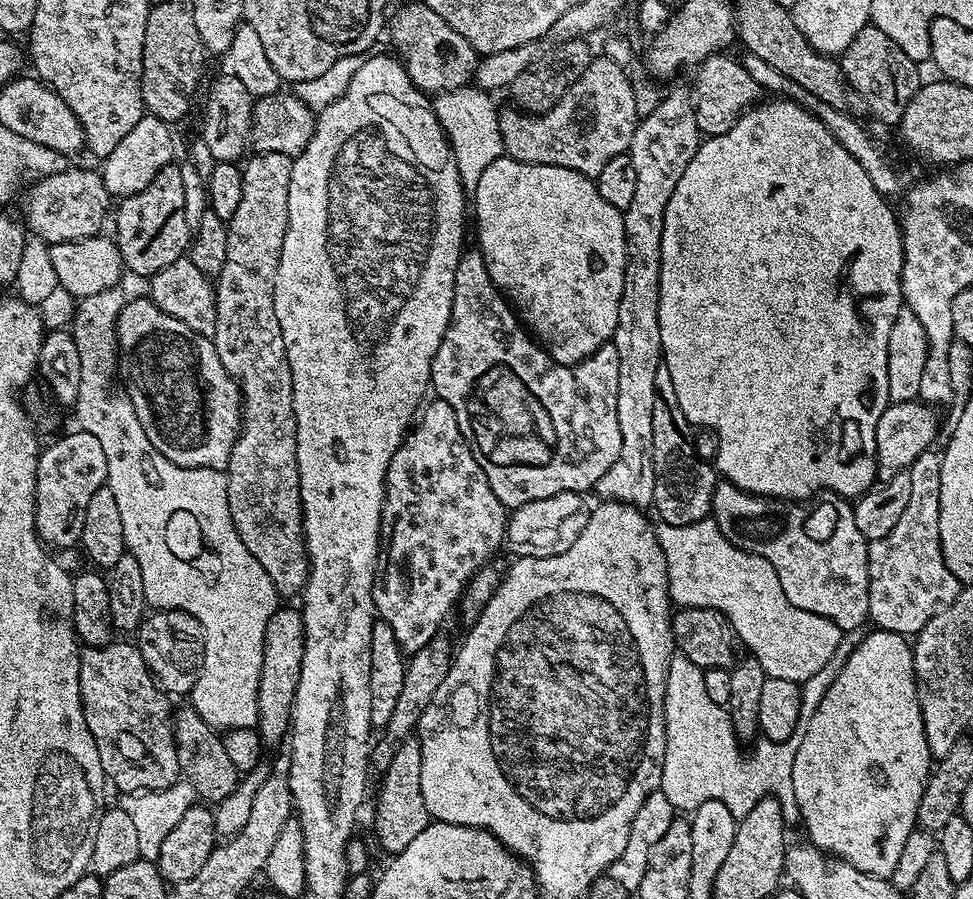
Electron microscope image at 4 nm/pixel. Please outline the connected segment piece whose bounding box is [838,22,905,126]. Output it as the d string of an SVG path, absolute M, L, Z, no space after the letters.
M868 23L865 28L854 34L854 42L846 46L846 50L840 53L840 69L844 75L849 89L868 107L868 112L876 120L884 124L899 125L904 113L905 101L900 100L900 92L896 89L896 72L892 69L892 52L894 45L892 39L873 23Z

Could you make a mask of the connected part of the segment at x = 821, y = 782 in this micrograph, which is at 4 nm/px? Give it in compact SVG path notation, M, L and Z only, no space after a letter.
M872 630L865 635L850 658L838 670L838 678L834 678L834 686L826 690L818 710L803 725L804 737L799 737L794 754L794 798L796 805L800 807L800 820L808 831L807 839L821 852L827 852L833 857L844 860L850 866L860 871L868 872L872 876L883 878L891 877L894 865L902 854L902 846L906 846L906 838L917 827L916 815L918 814L918 802L924 793L924 784L928 780L928 774L934 767L934 761L930 754L930 746L926 746L926 730L922 726L922 710L918 706L918 690L916 689L916 675L914 674L914 658L912 657L912 644L897 632L885 632Z

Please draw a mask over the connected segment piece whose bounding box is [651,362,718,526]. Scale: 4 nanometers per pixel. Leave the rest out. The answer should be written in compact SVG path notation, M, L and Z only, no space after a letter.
M662 362L658 366L658 374L654 374L654 498L651 507L660 515L660 524L670 526L690 526L690 522L709 519L712 510L712 495L718 483L718 473L711 463L700 457L696 449L696 440L692 437L693 425L688 423L686 414L682 414L682 406L678 406L678 394L674 390L674 382L670 378L670 370Z

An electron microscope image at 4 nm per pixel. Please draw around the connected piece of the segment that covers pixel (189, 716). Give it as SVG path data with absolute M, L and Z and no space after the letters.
M191 706L177 707L174 712L174 731L176 734L176 753L181 777L186 778L186 783L193 793L201 796L201 801L217 802L233 794L241 780L241 773L236 771L230 754L226 754L221 733L211 728Z

